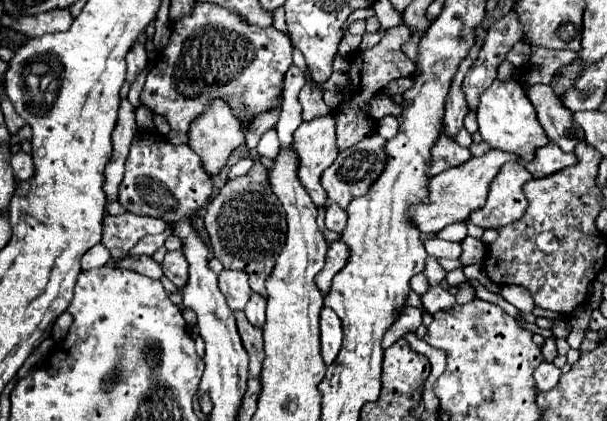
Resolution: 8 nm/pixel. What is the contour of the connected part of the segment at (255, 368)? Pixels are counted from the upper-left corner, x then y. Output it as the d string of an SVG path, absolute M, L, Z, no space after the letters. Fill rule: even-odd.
M237 311L235 319L237 319L237 329L239 329L239 335L241 335L243 347L249 355L249 377L257 379L259 373L261 373L263 357L265 357L263 355L263 333L261 333L259 327L255 327L247 321L243 311Z

